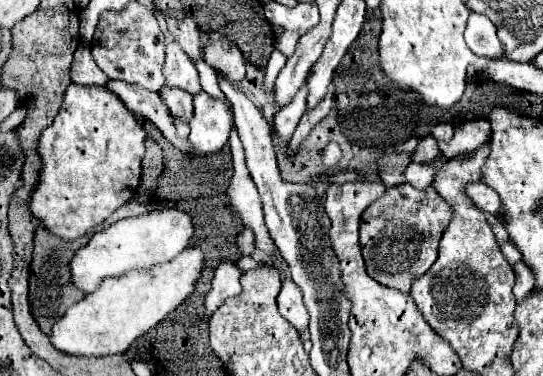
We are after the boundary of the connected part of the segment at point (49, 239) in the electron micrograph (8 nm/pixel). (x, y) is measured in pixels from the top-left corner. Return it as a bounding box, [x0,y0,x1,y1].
[28,226,90,334]

